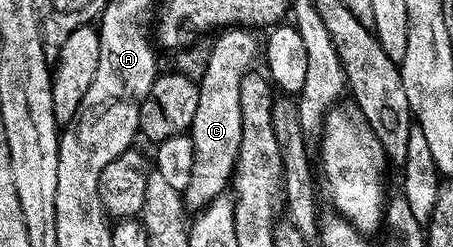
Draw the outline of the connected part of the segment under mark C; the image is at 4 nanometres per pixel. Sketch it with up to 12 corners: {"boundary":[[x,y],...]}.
{"boundary":[[220,31],[198,81],[189,135],[202,210],[228,191],[241,150],[241,80],[261,44]]}

